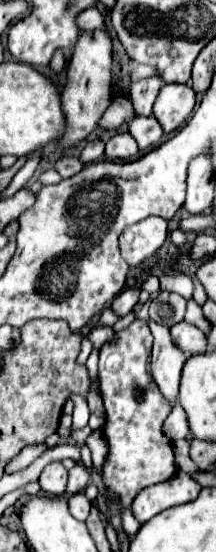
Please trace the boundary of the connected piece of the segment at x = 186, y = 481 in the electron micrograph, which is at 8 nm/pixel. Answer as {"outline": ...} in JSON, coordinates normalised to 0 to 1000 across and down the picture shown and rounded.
{"outline":[[[824,853],[796,868],[704,879],[685,886],[657,886],[620,911],[611,911],[611,929],[648,947],[676,947],[713,933],[731,933],[759,922],[898,908],[926,893],[926,879],[852,853]]]}

